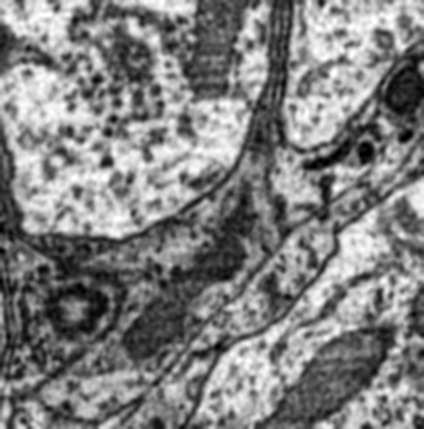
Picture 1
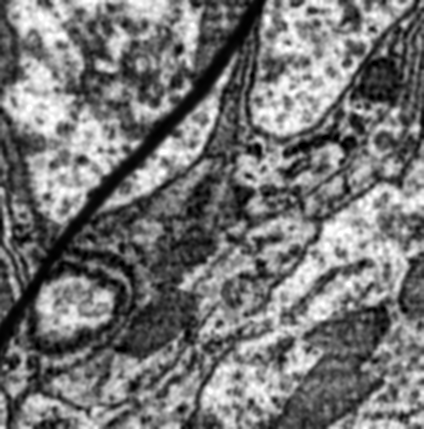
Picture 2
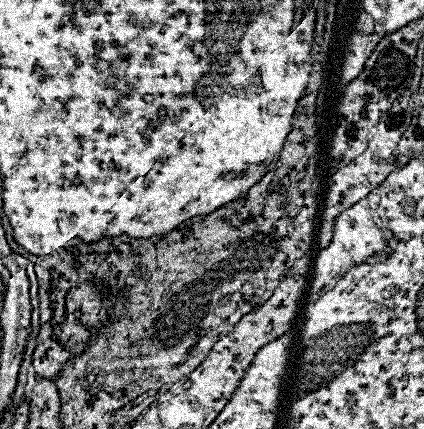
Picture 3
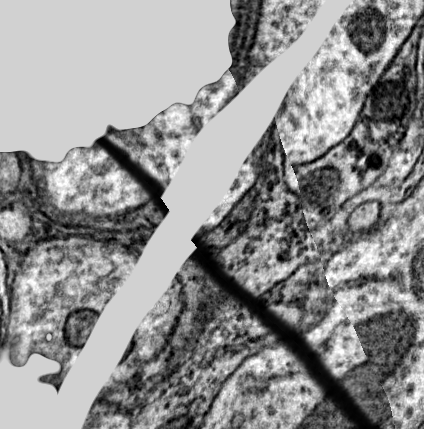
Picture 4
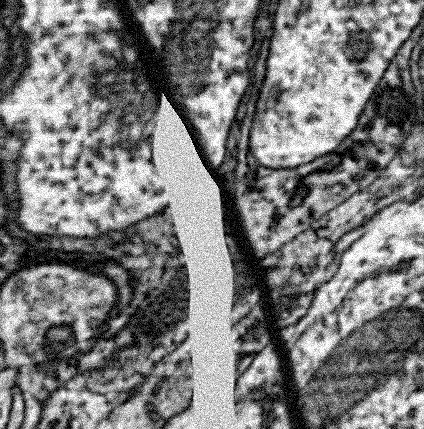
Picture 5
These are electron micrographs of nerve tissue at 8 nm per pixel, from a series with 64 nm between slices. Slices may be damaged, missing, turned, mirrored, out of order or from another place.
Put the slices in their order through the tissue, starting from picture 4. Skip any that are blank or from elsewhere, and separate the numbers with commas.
4, 5, 2, 1, 3

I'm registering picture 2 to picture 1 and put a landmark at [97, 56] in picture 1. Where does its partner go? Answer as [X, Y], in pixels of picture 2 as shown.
[100, 61]

